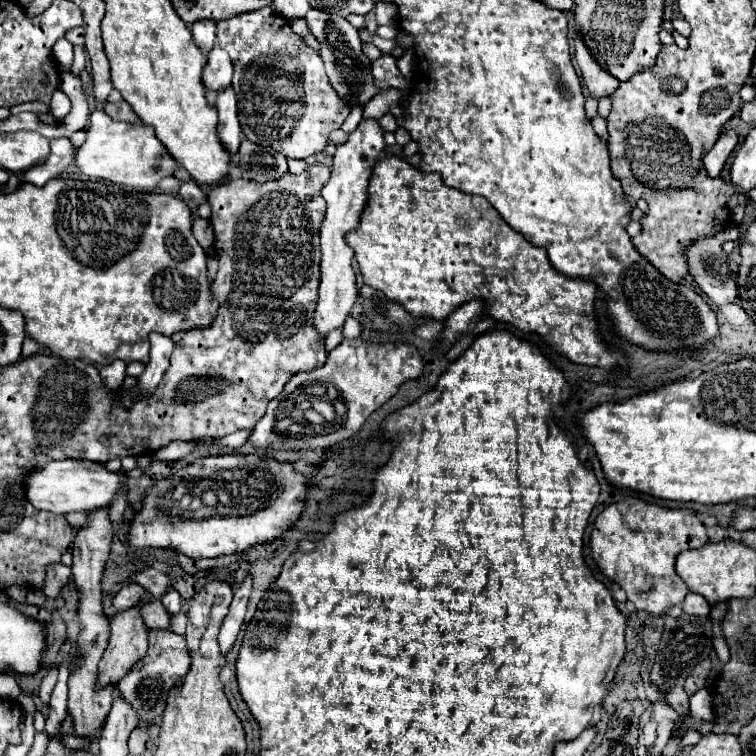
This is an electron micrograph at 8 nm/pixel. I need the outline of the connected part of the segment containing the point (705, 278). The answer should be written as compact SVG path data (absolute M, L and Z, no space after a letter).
M718 232L710 238L692 242L684 250L692 280L716 306L738 300L738 288L734 280L738 264L726 256L726 252L722 250L722 242L724 236L722 232Z

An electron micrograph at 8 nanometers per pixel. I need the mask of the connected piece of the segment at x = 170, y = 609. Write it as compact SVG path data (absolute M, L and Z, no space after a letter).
M172 588L170 592L166 592L166 596L162 596L162 598L160 598L160 602L164 604L166 612L168 612L168 614L172 614L172 616L176 616L176 614L180 612L180 608L182 608L180 594L178 594L174 588Z

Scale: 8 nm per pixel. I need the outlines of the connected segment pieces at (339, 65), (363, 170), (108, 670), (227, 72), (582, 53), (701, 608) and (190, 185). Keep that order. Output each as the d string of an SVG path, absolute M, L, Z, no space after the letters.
M310 8L304 18L310 32L320 42L320 58L326 64L326 76L332 88L336 90L336 94L350 108L368 104L380 92L380 88L376 86L376 80L370 72L370 60L362 52L362 40L358 38L358 30L346 18L330 16L326 12L316 12L314 8Z
M362 120L358 128L348 136L348 142L336 148L332 176L328 184L322 188L322 198L326 200L326 214L320 226L320 246L322 246L322 262L320 262L320 296L314 312L314 328L328 336L328 332L340 328L344 320L350 316L350 310L356 302L358 288L356 276L352 270L354 250L346 244L346 234L354 232L360 222L360 214L368 200L368 180L374 164L378 162L384 150L384 132L376 120Z
M138 606L116 612L110 622L110 642L98 670L98 688L116 686L148 650L148 628L138 616Z
M214 46L208 52L208 64L204 68L204 84L208 90L220 90L230 86L230 80L232 80L230 56L222 48Z
M576 36L576 62L582 70L582 78L586 82L588 94L596 100L604 98L604 96L612 96L612 92L618 88L618 80L614 80L614 76L610 76L608 72L602 72L602 68L598 68L596 60L590 56L590 50L582 44L582 38Z
M690 592L690 594L686 596L684 604L682 604L682 610L684 610L686 614L692 614L692 616L708 616L710 604L706 602L704 596Z
M188 180L188 182L182 182L180 184L180 188L178 188L178 194L182 196L182 200L194 200L194 202L204 202L206 198L204 198L204 194L202 194L202 190L198 188L198 184L196 182L192 182L192 180Z

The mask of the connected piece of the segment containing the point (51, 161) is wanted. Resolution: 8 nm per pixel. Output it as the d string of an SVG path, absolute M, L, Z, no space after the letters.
M68 138L50 140L50 150L52 150L50 156L48 156L42 164L26 170L26 172L22 174L22 178L20 178L20 182L24 182L24 184L30 182L30 184L34 184L34 186L42 186L42 184L46 184L48 180L56 178L70 162L74 162L74 152L76 152L76 148L72 146L72 142L70 142Z

